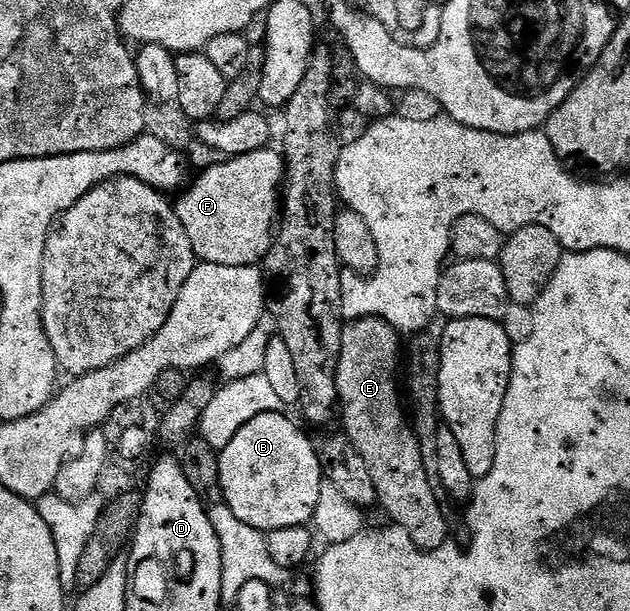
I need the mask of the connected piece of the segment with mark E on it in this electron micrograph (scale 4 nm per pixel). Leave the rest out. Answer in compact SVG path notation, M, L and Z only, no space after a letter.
M373 315L342 326L337 366L339 419L341 415L345 422L344 434L355 445L359 457L367 461L367 469L371 469L371 481L375 481L379 507L393 518L390 520L396 526L409 534L420 551L434 551L445 546L450 538L449 527L437 500L438 492L427 469L423 469L423 453L413 432L410 416L403 406L402 392L401 395L397 392L401 342L402 336L386 319L377 319Z

